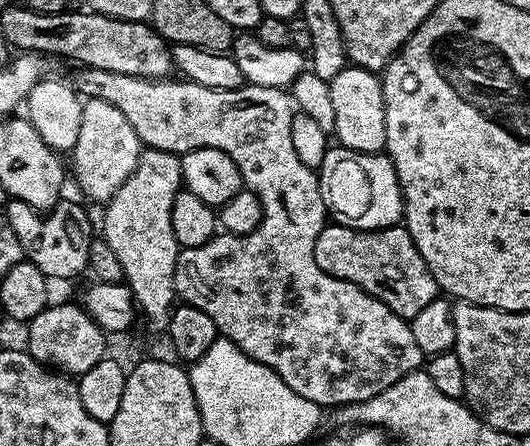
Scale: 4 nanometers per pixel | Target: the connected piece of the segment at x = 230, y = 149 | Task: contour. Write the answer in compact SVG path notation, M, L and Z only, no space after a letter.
M81 67L78 75L71 79L74 87L85 99L107 101L115 105L131 129L139 133L145 147L154 147L171 151L175 155L184 155L197 147L214 147L223 149L235 161L241 170L242 184L255 193L263 205L263 221L259 229L243 236L216 235L215 243L221 243L221 255L229 255L229 275L237 275L237 287L253 287L265 303L261 307L313 307L317 291L325 299L325 279L330 277L315 262L315 240L325 226L328 212L321 197L321 181L318 172L303 165L291 145L291 121L295 114L295 104L282 89L267 89L246 85L230 91L212 91L198 83L182 81L177 77L163 79L140 79L127 77L123 73L111 73L107 69Z

